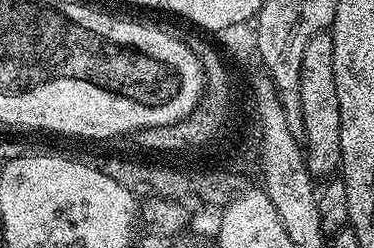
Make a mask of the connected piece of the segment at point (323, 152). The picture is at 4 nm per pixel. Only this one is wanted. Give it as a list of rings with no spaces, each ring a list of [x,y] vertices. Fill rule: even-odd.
[[[332,31],[315,34],[303,50],[301,67],[301,101],[303,102],[303,126],[305,138],[303,147],[305,161],[309,163],[309,172],[314,178],[329,178],[341,167],[341,123],[339,122],[339,90],[335,90],[335,42]]]

